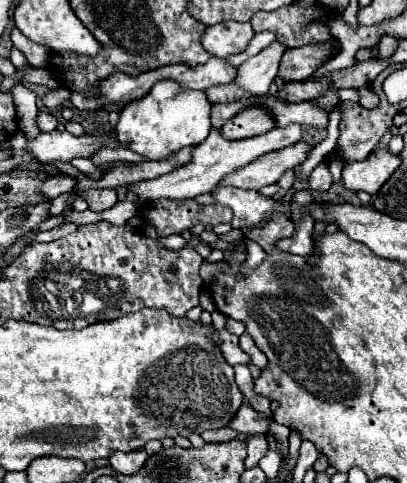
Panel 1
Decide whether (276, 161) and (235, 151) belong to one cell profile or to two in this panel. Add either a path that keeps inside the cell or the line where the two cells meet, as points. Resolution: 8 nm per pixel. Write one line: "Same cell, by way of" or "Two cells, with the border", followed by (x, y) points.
Two cells, with the border (220, 185), (229, 174), (242, 170), (247, 164), (255, 162), (257, 158), (262, 158), (265, 154), (282, 150), (287, 146), (292, 146), (302, 141)

